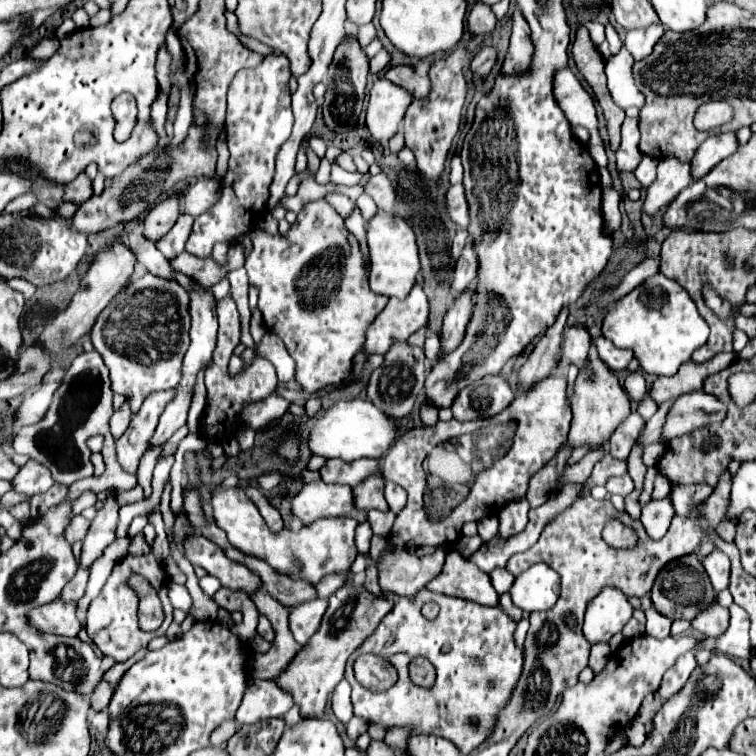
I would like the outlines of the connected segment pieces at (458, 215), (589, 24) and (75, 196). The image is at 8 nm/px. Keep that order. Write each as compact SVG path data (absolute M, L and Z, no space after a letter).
M462 184L450 186L450 190L446 194L446 200L448 200L448 214L450 214L450 218L460 228L468 228L470 216L468 216L468 200L464 196L464 186Z
M586 20L586 22L584 22L584 26L588 28L590 38L592 38L592 42L594 42L596 46L604 42L604 26L602 26L598 20Z
M80 172L72 182L68 182L64 186L64 202L72 200L72 202L84 202L86 198L90 198L92 194L88 194L88 174Z

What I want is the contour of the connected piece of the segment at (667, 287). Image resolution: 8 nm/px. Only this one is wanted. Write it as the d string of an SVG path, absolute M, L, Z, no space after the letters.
M658 272L616 302L604 318L602 334L618 348L630 348L644 372L652 376L674 376L678 368L706 344L708 324L698 314L688 292Z

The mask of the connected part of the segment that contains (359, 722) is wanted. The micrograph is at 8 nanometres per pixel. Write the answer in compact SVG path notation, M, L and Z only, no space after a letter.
M354 716L346 725L347 735L353 741L356 741L357 738L367 730L368 724L366 724L366 720L357 716Z

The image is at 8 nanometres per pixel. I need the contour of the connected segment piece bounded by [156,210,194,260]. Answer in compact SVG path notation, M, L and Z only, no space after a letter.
M180 210L180 216L178 216L176 224L172 226L172 230L156 242L156 248L166 256L166 260L172 260L180 252L184 252L184 244L186 244L186 238L190 236L192 222L194 222L194 218L188 216L184 210Z

